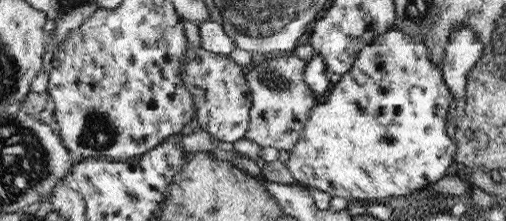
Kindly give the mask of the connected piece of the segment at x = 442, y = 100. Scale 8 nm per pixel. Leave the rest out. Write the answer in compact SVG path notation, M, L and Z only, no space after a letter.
M396 26L359 50L354 61L351 70L311 110L306 131L289 152L286 167L291 175L298 183L320 189L332 198L345 197L365 203L389 202L439 181L453 163L458 149L445 131L451 90L445 85L441 66L430 55L425 38L410 37Z

